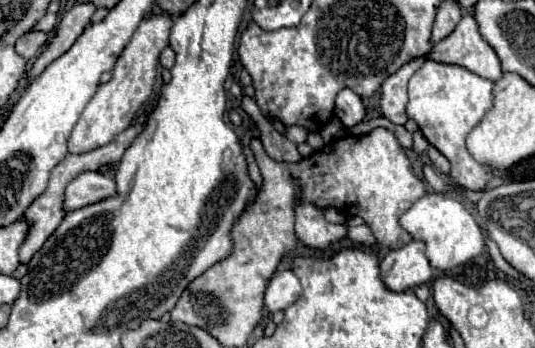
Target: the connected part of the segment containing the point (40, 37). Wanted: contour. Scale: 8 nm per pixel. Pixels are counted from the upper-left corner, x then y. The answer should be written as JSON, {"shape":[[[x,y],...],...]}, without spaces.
{"shape":[[[29,31],[29,33],[25,33],[25,37],[21,37],[17,41],[17,53],[21,53],[21,57],[33,61],[47,43],[49,43],[49,33]]]}

